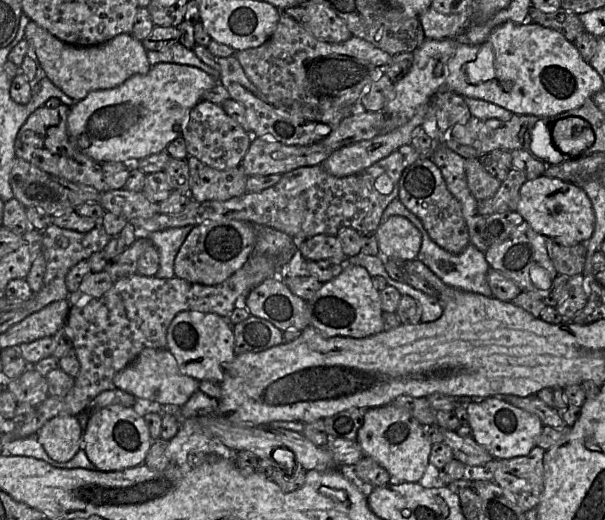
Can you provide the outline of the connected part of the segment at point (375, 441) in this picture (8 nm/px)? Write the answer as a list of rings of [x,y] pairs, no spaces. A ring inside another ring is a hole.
[[[392,405],[367,409],[357,442],[364,457],[372,458],[390,475],[389,484],[416,483],[424,476],[429,464],[432,444],[424,434],[424,426],[406,409]]]

